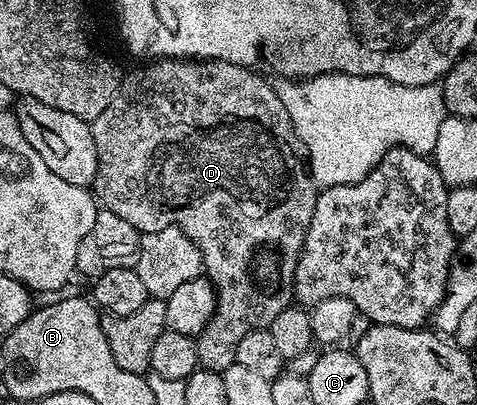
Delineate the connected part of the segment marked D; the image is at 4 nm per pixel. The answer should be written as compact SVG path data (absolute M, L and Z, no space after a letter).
M158 59L150 65L130 86L123 88L112 99L112 103L108 103L108 107L104 107L104 111L100 111L98 118L91 124L92 139L96 143L96 159L98 160L98 175L97 180L102 181L102 197L100 193L100 201L105 208L110 209L116 215L120 215L120 219L128 219L128 223L132 223L132 227L136 227L141 234L151 233L157 229L163 229L167 223L178 226L184 231L184 235L188 235L188 239L192 239L196 243L196 247L202 252L202 268L205 276L210 278L210 282L214 284L218 298L214 304L214 313L210 316L210 321L198 332L198 363L199 366L213 373L224 372L228 367L236 364L236 347L240 347L240 339L244 339L244 335L249 335L251 331L257 329L269 329L272 319L276 319L276 315L280 315L280 311L291 308L294 301L294 272L298 266L298 259L304 247L304 239L308 235L308 227L312 223L312 211L316 211L316 199L318 198L319 190L316 188L314 178L310 175L310 167L306 156L306 147L296 135L292 119L288 115L288 111L284 107L284 103L278 97L278 90L273 84L269 85L260 74L254 73L253 68L244 65L233 65L227 61L200 61L197 59Z

